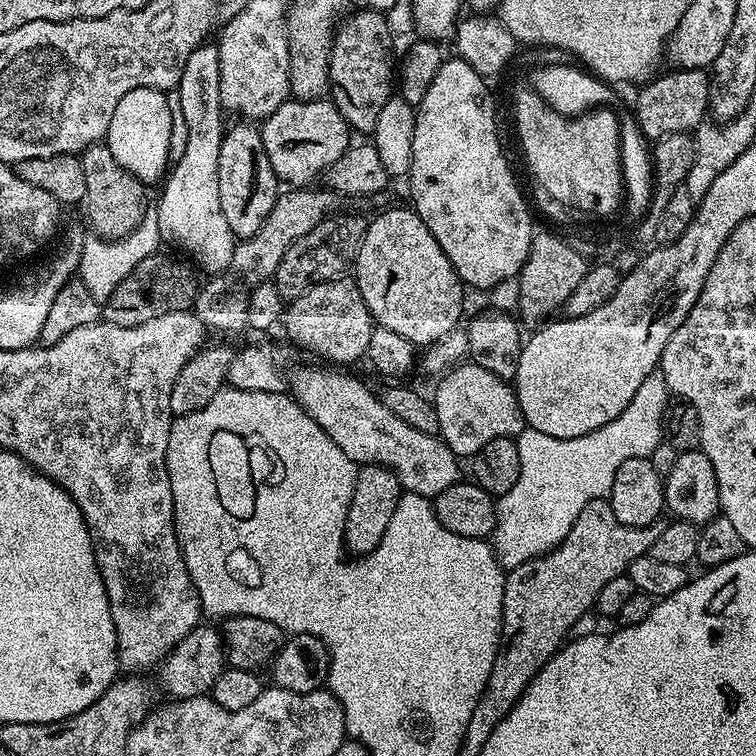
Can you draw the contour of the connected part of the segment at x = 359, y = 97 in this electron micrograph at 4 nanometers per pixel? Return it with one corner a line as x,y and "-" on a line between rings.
357,10
341,19
332,35
332,53
328,59
330,99
349,129
371,134
382,106
394,96
394,58
388,45
390,33
385,13

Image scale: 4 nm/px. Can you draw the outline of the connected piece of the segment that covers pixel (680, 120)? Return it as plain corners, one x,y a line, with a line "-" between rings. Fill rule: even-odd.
681,68
668,71
672,72
658,77
657,80
649,79
643,85
645,88
636,96
634,115
637,126
640,127
642,135
652,142
670,134
691,133
705,123
710,112
708,106
710,76
705,69

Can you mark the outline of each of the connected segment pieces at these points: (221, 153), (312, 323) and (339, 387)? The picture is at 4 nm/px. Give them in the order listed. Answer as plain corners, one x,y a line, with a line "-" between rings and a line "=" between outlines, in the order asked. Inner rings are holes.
236,122
233,128
231,125
222,138
222,148
218,150
218,202
226,217
226,226
230,226
237,238
258,234
258,230
266,222
266,214
274,210
277,195
278,181
270,166
270,158
266,158
266,146
260,137
260,128
252,122
=
337,278
314,284
285,307
282,329
300,348
329,360
329,365
346,366
363,357
370,346
374,321
355,279
=
300,368
296,373
293,371
290,376
290,395
306,414
310,414
310,418
314,418
314,422
318,422
318,426
322,426
322,430
326,430
326,434
330,434
330,438
334,438
334,446
342,449
346,458
350,458
357,466
377,464
389,468
398,478
404,492
413,492
419,496
435,498
438,494
457,487
456,479
460,476
461,461
439,435
431,436
402,422
398,414
386,410
383,399
377,393
375,396
362,381
342,373
345,371
328,371
332,372
316,368

